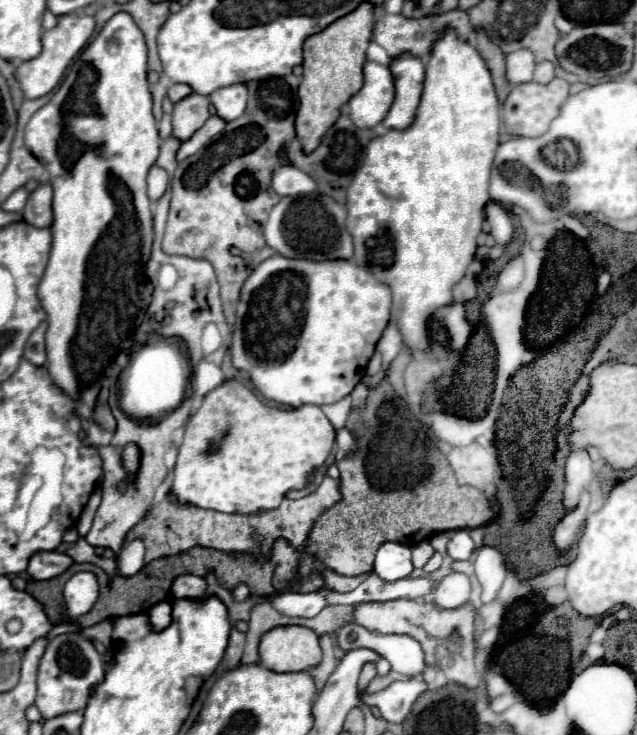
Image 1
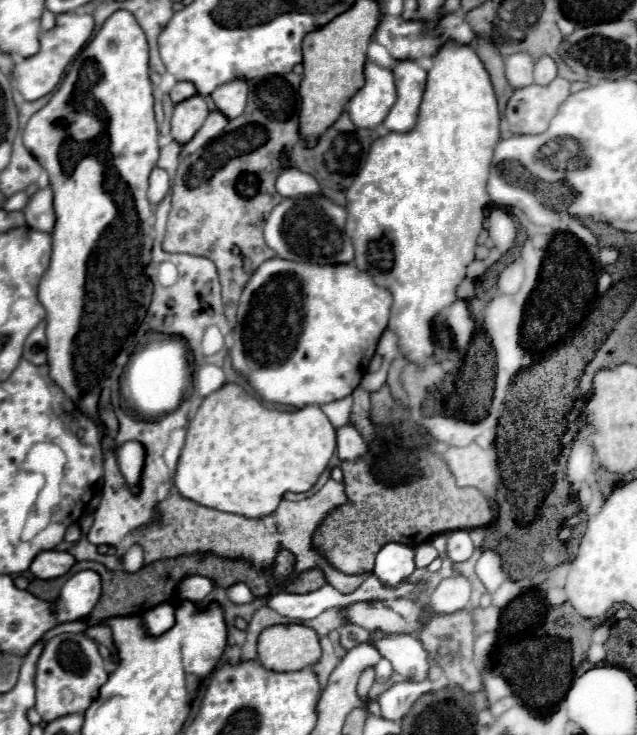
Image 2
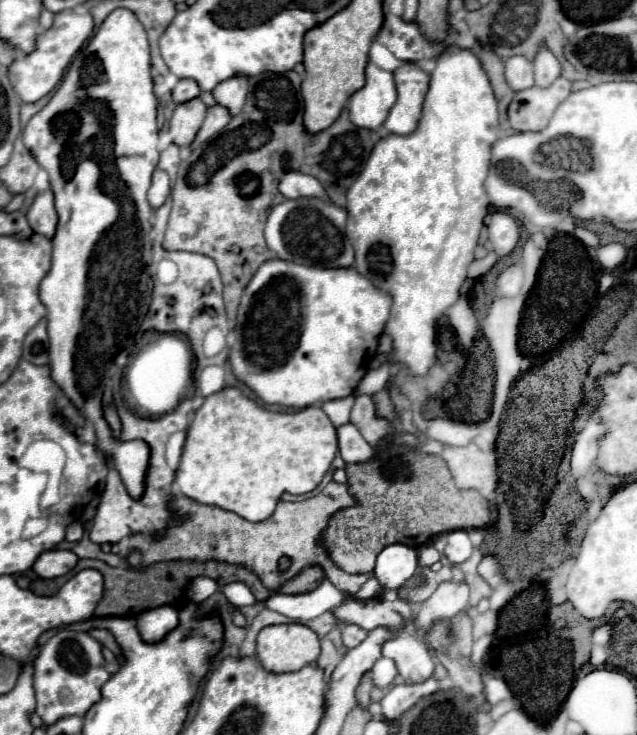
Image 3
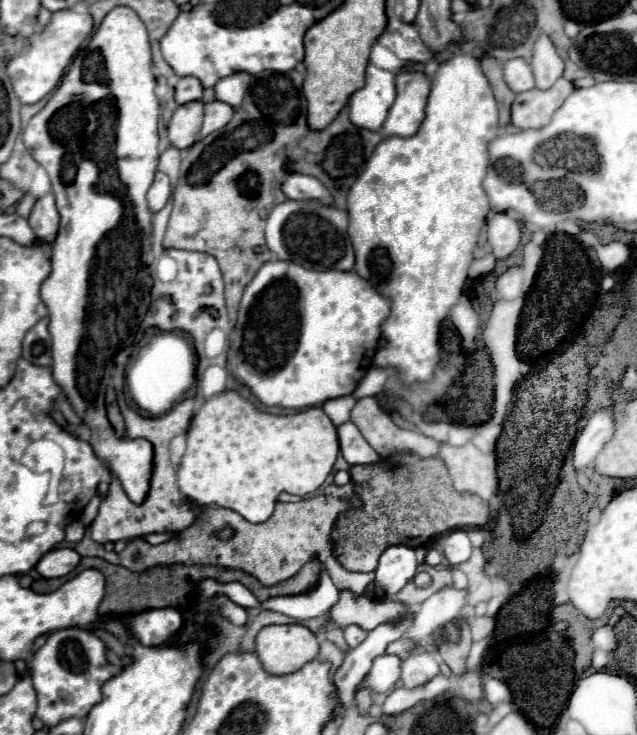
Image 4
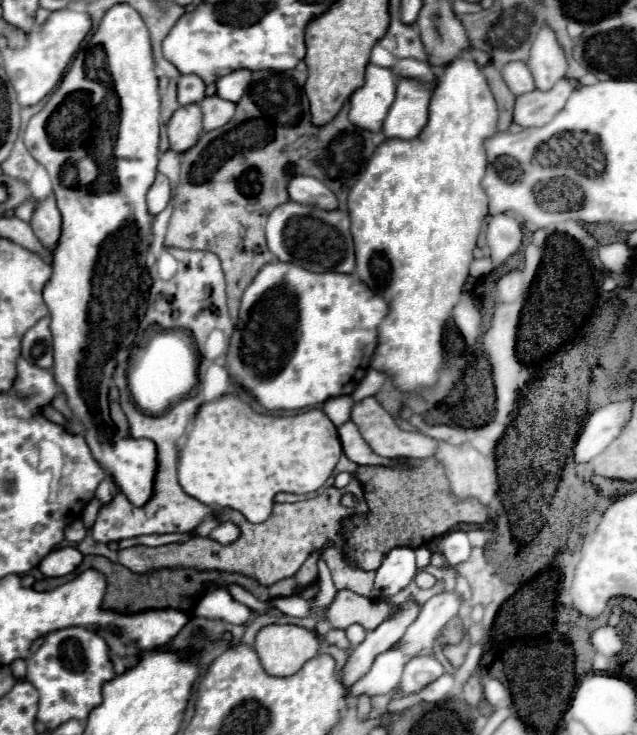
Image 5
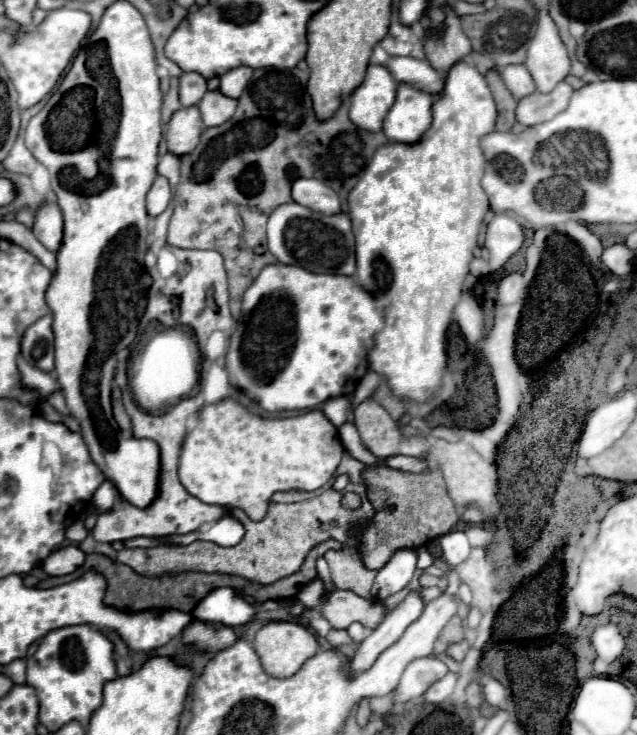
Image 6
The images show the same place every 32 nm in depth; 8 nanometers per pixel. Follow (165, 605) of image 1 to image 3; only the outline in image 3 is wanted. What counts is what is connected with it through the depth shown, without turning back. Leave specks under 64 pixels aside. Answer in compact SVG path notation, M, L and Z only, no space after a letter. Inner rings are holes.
M160 606L136 616L136 628L144 642L160 642L178 624L178 610L174 606Z

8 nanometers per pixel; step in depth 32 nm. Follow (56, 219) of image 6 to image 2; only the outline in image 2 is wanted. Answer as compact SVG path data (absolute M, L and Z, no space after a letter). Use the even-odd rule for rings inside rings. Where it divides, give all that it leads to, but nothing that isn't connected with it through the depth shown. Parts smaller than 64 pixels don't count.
M50 188L38 190L30 198L30 202L26 204L24 216L26 216L26 222L32 230L50 234L54 224L56 224L56 214L54 214L54 208L52 208L52 190Z

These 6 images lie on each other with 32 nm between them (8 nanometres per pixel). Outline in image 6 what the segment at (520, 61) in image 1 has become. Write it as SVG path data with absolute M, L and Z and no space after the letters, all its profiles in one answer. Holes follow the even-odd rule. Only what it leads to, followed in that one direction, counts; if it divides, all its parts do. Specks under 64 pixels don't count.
M510 64L510 66L502 68L500 76L502 76L506 88L512 92L514 100L522 100L524 96L530 96L532 92L536 92L534 80L522 64Z

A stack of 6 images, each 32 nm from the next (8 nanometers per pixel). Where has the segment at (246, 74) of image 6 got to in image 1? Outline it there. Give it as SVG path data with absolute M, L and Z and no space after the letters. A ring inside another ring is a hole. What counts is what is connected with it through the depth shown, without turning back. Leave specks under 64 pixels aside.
M230 84L212 92L210 100L216 106L216 114L222 116L226 122L230 122L244 114L248 101L248 89L246 84Z

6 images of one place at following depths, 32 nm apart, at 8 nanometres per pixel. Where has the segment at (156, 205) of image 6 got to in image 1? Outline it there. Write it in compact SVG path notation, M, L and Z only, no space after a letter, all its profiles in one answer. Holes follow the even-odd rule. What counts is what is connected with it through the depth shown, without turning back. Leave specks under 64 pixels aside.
M154 166L148 174L148 198L160 200L164 196L166 188L168 188L168 174L162 168Z

